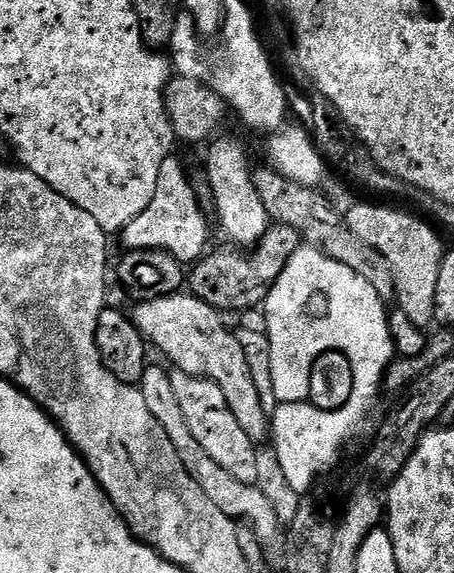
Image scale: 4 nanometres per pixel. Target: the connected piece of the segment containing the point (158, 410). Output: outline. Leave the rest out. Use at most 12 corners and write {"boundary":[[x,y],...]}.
{"boundary":[[149,364],[138,388],[178,459],[227,517],[265,547],[282,524],[256,484],[218,467],[190,431],[172,373]]}

